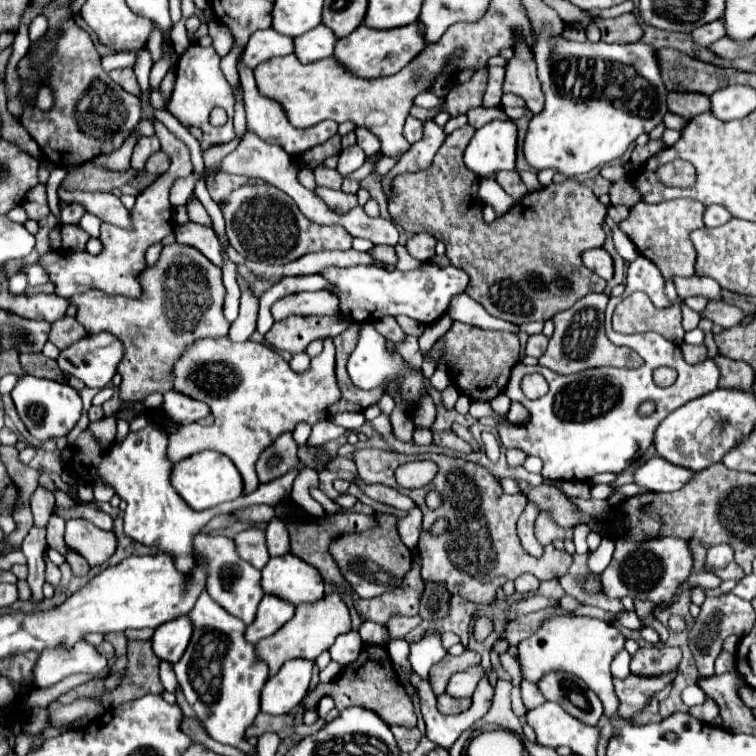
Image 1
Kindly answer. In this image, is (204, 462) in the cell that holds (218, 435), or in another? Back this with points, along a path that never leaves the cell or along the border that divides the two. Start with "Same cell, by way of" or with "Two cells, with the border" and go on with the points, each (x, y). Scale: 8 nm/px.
Two cells, with the border (173, 463), (181, 462), (204, 450), (212, 449), (221, 452), (230, 458), (240, 471), (244, 485), (243, 495)

